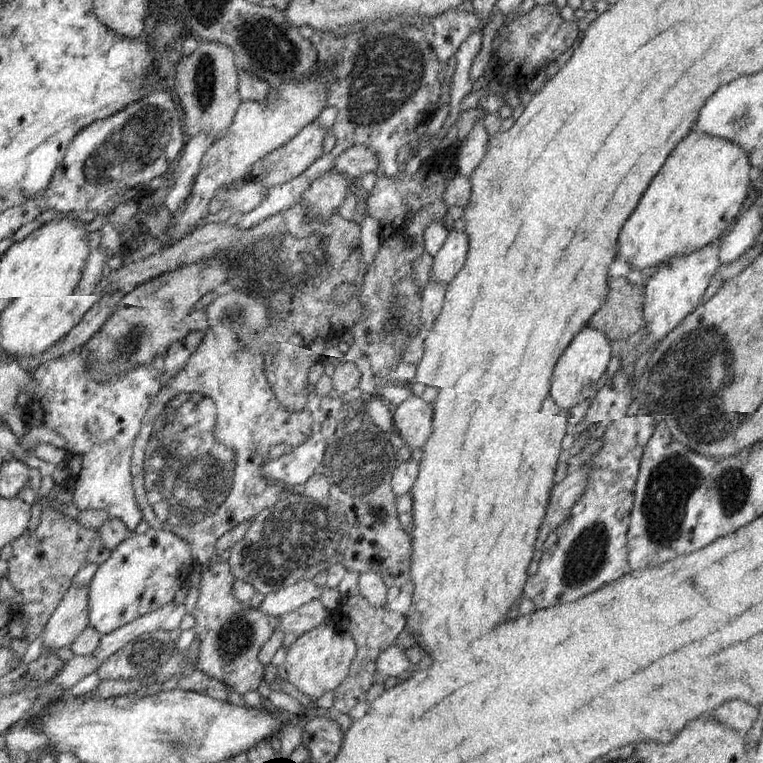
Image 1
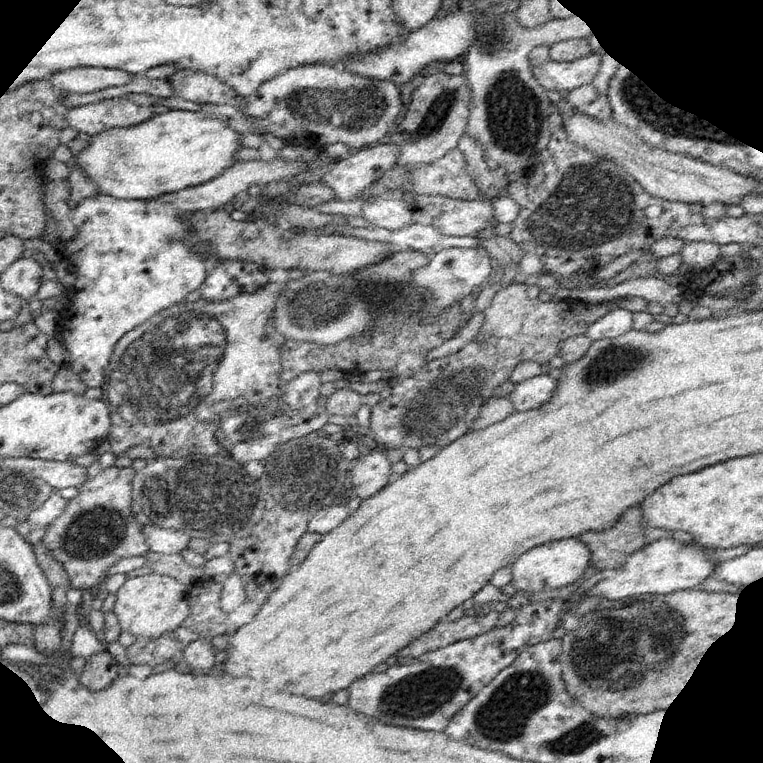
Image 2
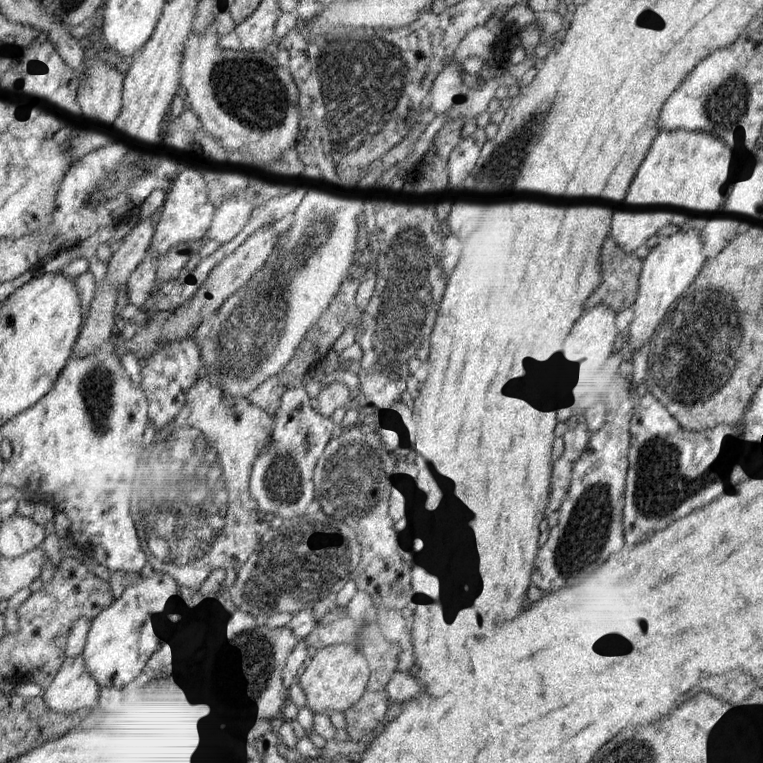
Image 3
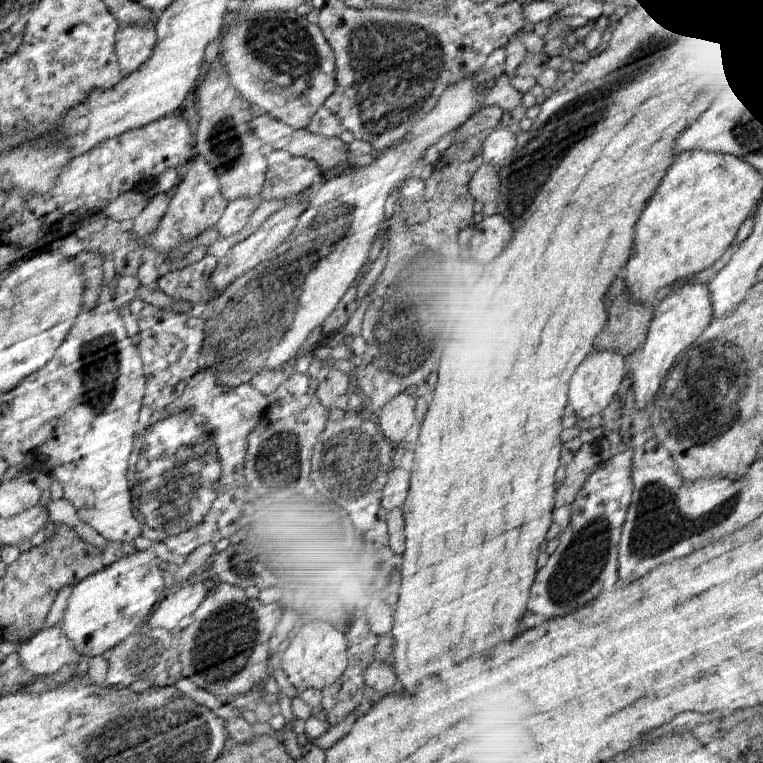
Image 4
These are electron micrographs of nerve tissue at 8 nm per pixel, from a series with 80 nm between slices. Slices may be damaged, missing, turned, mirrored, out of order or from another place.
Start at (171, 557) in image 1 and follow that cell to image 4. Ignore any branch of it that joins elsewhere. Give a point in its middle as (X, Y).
(103, 610)

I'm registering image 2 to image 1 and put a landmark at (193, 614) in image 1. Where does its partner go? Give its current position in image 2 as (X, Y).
(79, 490)

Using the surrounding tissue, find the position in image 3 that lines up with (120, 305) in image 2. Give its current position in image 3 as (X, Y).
(105, 482)

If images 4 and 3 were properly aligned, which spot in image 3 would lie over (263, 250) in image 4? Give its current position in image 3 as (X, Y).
(252, 258)

